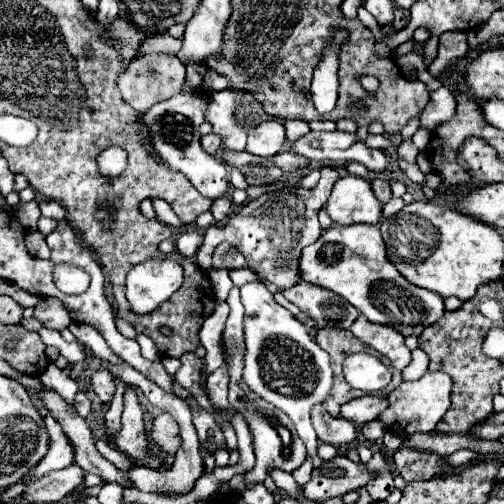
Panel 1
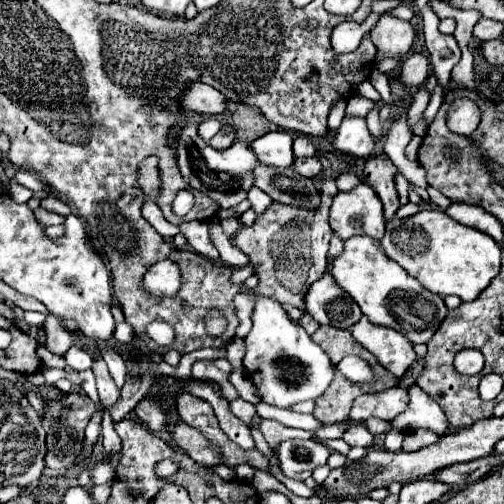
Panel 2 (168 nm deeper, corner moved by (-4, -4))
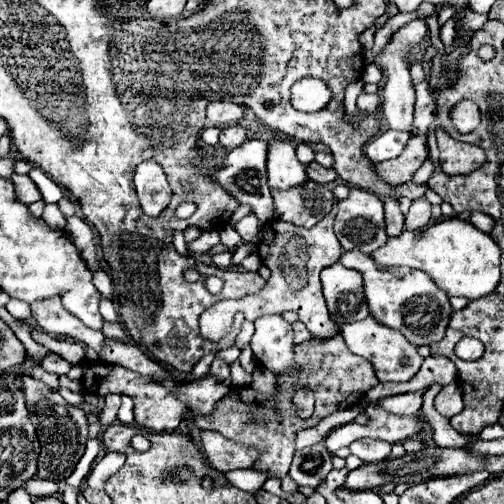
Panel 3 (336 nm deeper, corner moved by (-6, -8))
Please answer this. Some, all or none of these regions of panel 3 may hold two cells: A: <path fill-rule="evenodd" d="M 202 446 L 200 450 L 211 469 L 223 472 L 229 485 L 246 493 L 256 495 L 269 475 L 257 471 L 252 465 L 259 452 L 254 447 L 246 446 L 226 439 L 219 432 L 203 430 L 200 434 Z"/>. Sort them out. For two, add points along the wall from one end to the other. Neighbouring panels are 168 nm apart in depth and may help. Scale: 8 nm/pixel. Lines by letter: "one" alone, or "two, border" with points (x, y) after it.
A: two, border (252, 468), (232, 469), (225, 475)

